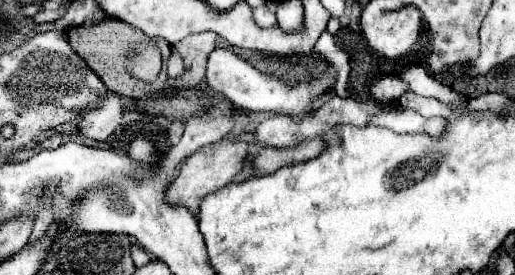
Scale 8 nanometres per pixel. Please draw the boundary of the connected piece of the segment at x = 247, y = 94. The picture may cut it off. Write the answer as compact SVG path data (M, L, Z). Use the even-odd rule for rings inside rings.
M214 50L208 56L208 68L206 68L206 82L214 90L222 92L230 102L234 102L234 106L238 106L242 110L252 110L252 112L282 112L282 114L294 118L296 122L300 122L302 118L306 118L308 114L314 112L316 102L334 88L336 76L338 76L338 72L336 72L334 64L328 64L326 72L316 76L312 82L290 84L282 76L264 74L264 72L256 70L246 60L232 54L230 50Z

